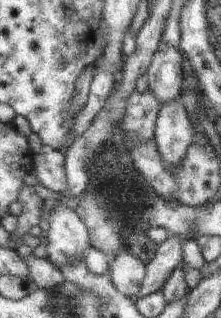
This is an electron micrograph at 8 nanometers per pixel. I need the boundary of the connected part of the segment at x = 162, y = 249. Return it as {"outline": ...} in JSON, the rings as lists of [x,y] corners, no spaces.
{"outline":[[[170,235],[169,238],[158,245],[152,259],[147,264],[147,275],[143,287],[134,300],[163,290],[163,286],[169,280],[171,274],[179,265],[183,264],[184,246],[188,239],[194,240],[191,237]]]}

